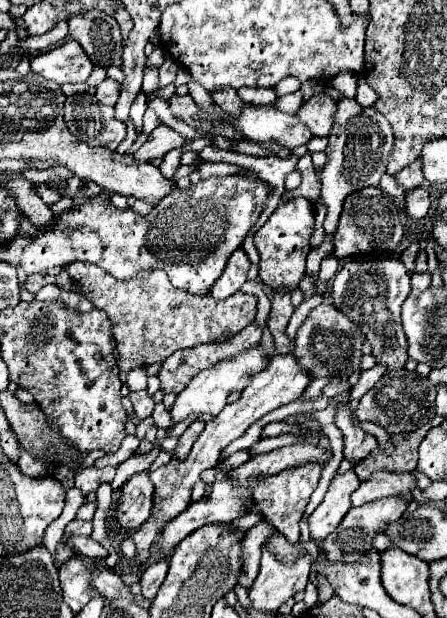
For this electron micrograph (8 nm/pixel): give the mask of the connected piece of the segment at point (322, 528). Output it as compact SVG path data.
M348 470L344 474L334 474L328 492L320 506L310 514L310 534L314 540L324 540L330 532L336 530L340 520L350 510L350 494L360 486L358 476L354 470Z

